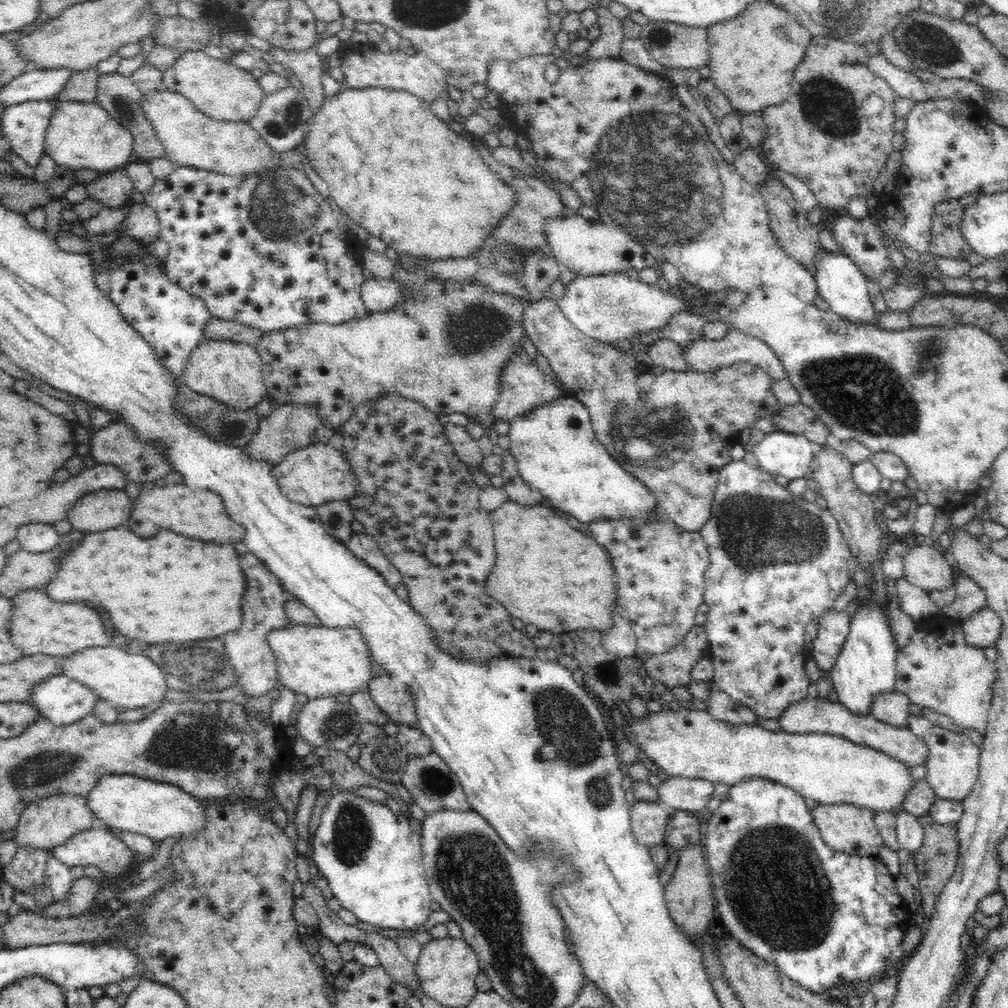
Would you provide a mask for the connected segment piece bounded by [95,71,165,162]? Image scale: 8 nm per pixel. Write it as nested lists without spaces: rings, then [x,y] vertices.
[[[117,72],[113,74],[100,74],[96,80],[96,100],[104,111],[108,112],[112,118],[115,118],[126,130],[133,136],[133,154],[138,156],[144,162],[150,162],[152,159],[165,156],[165,148],[156,136],[156,131],[152,126],[152,121],[146,117],[142,111],[143,98],[142,92],[138,89],[136,83],[126,76],[121,76]]]

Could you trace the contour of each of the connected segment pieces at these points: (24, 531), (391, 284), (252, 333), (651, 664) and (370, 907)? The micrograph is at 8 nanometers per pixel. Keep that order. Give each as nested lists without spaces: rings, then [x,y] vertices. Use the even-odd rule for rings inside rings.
[[[41,523],[22,524],[15,538],[20,543],[21,550],[30,553],[52,551],[61,540],[54,525]]]
[[[373,277],[364,280],[360,295],[369,313],[380,313],[397,308],[404,298],[404,291],[400,289],[400,283],[394,279]]]
[[[212,317],[203,328],[204,340],[227,340],[237,343],[256,344],[264,334],[257,328],[244,326],[228,320],[220,320]]]
[[[695,625],[683,642],[670,652],[648,656],[643,660],[648,674],[668,688],[687,686],[692,682],[690,671],[696,662],[708,656],[708,637],[704,625]]]
[[[338,792],[321,809],[319,825],[315,835],[309,840],[308,856],[328,881],[333,897],[341,904],[341,908],[352,912],[357,920],[380,929],[409,931],[424,924],[432,912],[430,906],[433,900],[423,867],[421,839],[413,836],[408,821],[392,812],[388,805],[382,802],[373,803],[353,792]]]

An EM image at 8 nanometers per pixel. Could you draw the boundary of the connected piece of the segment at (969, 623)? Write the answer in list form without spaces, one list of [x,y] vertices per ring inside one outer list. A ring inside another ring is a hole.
[[[986,606],[972,614],[961,627],[966,644],[984,649],[994,646],[1000,638],[1001,618]]]

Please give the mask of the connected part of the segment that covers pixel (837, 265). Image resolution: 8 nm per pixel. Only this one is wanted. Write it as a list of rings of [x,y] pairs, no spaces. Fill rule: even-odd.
[[[820,249],[815,254],[813,266],[816,267],[814,277],[817,294],[830,306],[832,312],[855,323],[872,323],[876,320],[878,314],[870,301],[872,296],[869,295],[867,289],[866,277],[847,256]]]

